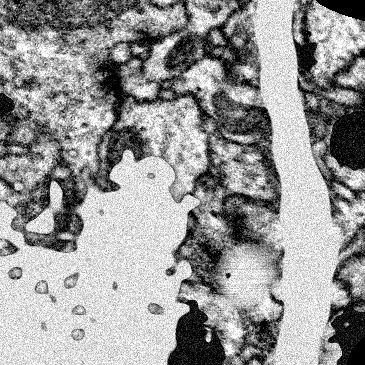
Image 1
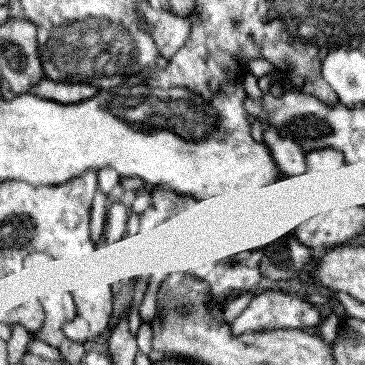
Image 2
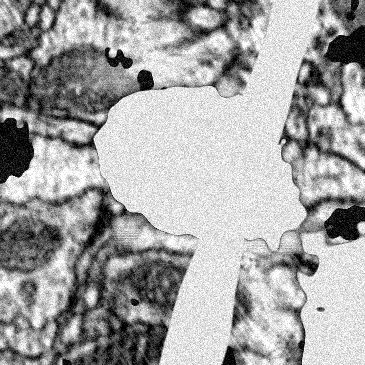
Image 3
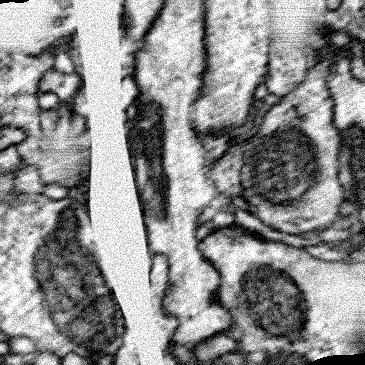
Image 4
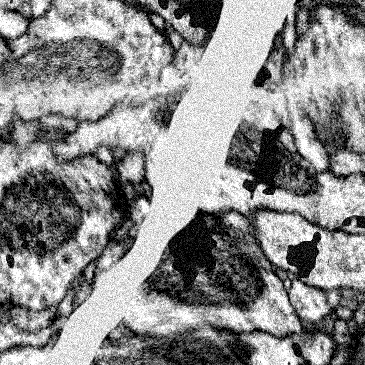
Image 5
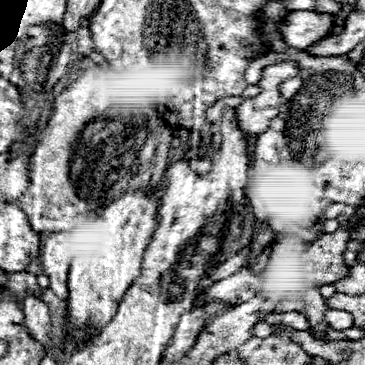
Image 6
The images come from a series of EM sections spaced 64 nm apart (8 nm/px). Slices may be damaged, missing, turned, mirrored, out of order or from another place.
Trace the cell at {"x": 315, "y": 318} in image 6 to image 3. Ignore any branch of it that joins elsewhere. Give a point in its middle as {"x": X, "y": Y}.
{"x": 203, "y": 18}

